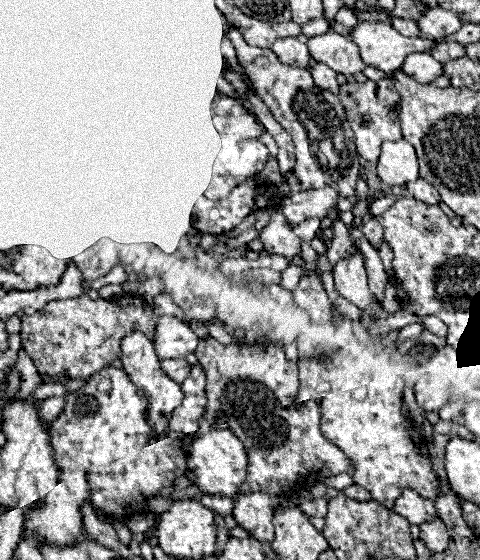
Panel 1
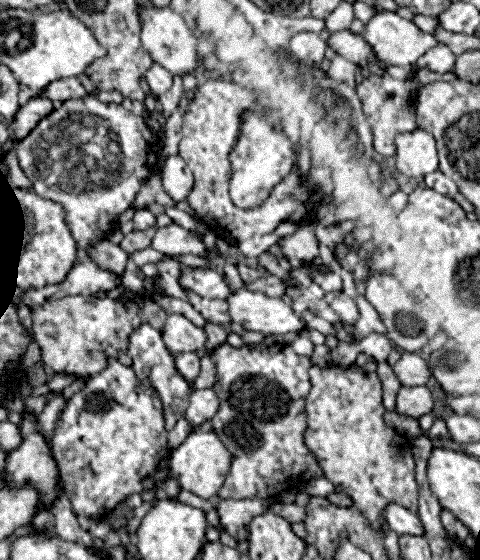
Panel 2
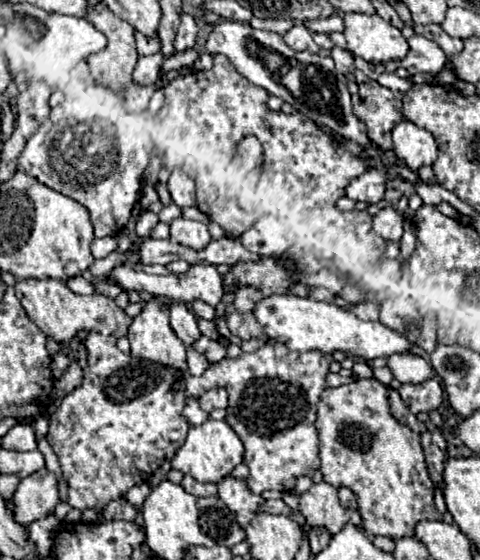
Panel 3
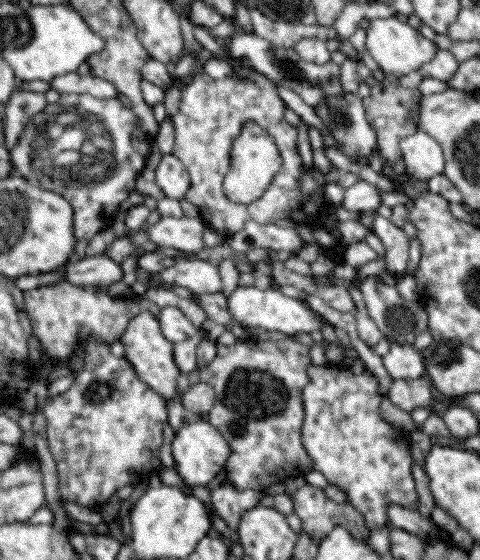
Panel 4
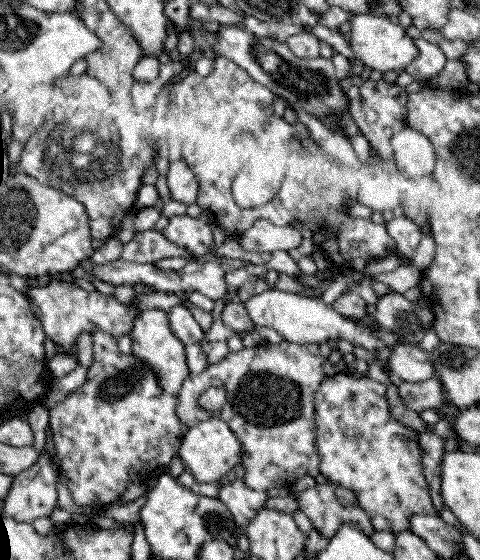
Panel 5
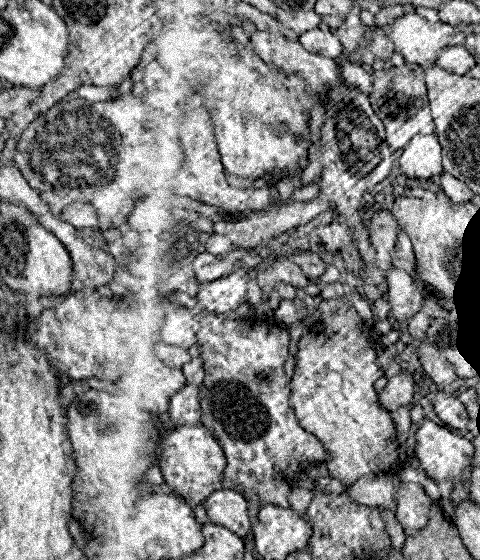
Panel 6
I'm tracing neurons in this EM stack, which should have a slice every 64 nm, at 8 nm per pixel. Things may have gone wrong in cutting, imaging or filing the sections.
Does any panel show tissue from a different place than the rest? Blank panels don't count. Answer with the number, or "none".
none

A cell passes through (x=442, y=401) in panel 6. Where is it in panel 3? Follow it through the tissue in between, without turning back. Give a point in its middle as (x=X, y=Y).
(x=475, y=431)

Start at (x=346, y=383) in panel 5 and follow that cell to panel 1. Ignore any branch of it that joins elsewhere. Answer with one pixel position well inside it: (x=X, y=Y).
(x=362, y=404)

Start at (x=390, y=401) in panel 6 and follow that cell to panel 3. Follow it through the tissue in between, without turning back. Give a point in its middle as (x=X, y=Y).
(x=428, y=396)

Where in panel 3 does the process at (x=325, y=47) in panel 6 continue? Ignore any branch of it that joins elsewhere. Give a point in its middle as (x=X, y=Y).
(x=300, y=38)

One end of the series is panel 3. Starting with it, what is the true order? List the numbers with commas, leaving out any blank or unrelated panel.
3, 5, 4, 2, 1, 6

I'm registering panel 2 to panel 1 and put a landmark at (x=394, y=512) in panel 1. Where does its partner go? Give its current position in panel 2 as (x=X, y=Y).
(x=376, y=518)

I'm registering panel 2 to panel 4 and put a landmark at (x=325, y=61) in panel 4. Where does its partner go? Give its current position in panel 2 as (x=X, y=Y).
(x=319, y=54)

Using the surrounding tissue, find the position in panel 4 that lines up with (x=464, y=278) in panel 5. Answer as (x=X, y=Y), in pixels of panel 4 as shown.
(x=455, y=276)

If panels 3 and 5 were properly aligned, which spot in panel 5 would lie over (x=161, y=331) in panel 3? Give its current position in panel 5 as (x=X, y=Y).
(x=161, y=328)

